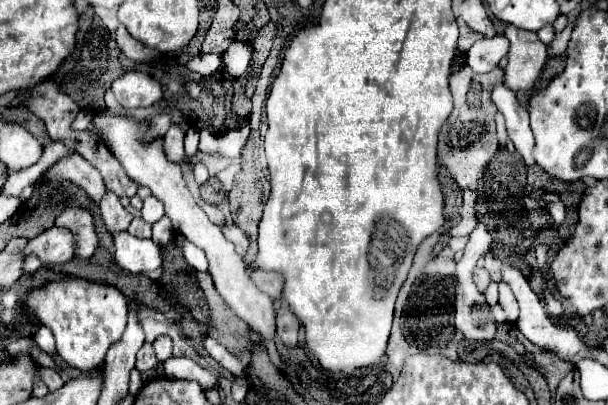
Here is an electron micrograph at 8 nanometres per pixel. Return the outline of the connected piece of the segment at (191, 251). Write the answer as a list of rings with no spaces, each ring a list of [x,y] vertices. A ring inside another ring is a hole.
[[[183,241],[183,255],[185,255],[187,263],[191,267],[195,267],[199,273],[209,273],[209,263],[207,263],[205,253],[201,253],[201,249],[197,249],[193,243]]]

